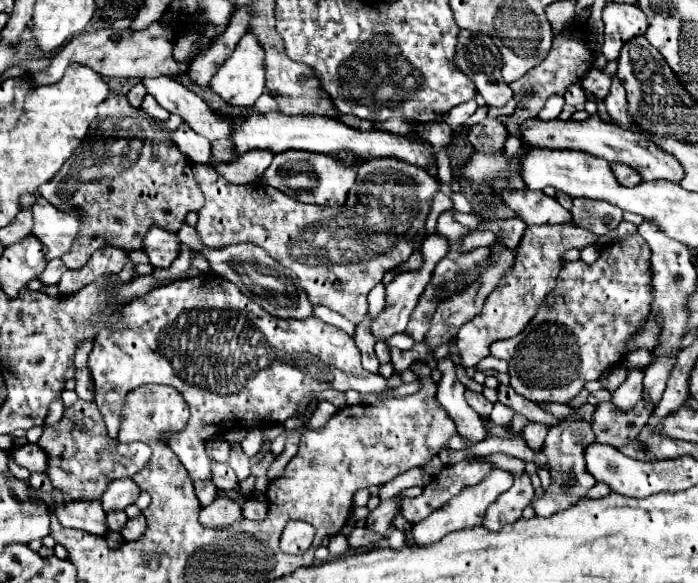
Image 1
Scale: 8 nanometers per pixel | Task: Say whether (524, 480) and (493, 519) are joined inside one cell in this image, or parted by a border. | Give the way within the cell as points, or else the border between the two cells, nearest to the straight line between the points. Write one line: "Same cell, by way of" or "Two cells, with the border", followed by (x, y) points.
Same cell, by way of (493, 517)

